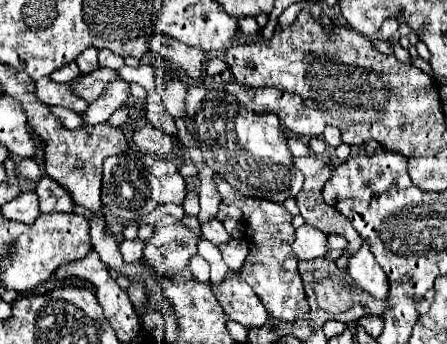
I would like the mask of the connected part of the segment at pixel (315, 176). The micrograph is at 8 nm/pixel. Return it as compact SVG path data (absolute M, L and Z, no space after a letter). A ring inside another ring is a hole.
M313 153L308 157L294 156L293 166L301 170L304 175L303 189L301 189L299 195L297 195L297 203L299 203L299 209L301 209L301 215L303 215L305 223L309 223L309 225L313 225L313 227L317 227L319 231L325 231L325 233L339 233L339 235L343 235L343 237L349 241L351 253L355 253L355 251L361 247L361 243L363 243L361 235L353 229L351 221L349 221L345 215L341 215L335 207L331 207L331 205L327 205L327 203L323 201L322 192L326 182L331 177L331 167L318 159Z

